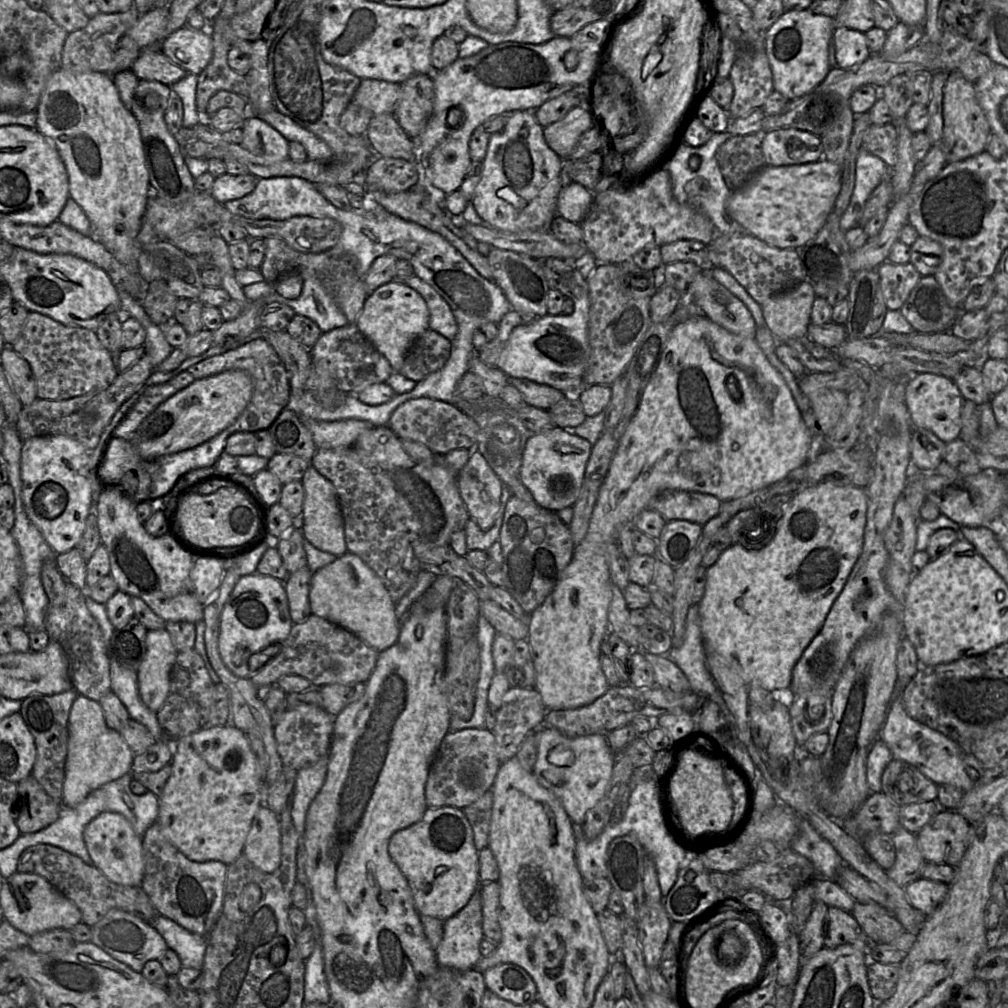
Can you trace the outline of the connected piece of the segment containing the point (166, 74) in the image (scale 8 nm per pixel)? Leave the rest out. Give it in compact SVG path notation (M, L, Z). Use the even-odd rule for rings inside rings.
M142 49L130 70L139 80L155 80L169 86L187 75L159 49Z

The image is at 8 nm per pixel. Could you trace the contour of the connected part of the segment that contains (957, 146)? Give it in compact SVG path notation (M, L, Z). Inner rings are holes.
M959 71L947 72L943 96L943 140L947 163L957 162L986 150L992 134L989 122L978 103L974 83Z

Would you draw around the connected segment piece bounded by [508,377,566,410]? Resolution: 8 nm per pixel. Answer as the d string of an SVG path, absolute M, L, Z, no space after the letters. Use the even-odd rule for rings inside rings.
M508 377L508 383L521 392L528 405L543 410L549 410L551 406L566 396L563 392L551 386L539 384L524 378Z

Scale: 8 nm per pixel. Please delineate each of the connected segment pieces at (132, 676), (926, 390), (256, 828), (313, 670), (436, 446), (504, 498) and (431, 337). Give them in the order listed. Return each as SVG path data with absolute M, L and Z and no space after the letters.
M111 659L110 679L111 691L121 700L130 718L142 723L156 740L169 739L159 725L157 712L150 710L140 698L136 671Z
M919 373L910 376L907 381L905 403L913 428L930 430L945 443L959 437L963 401L964 398L953 380L945 376Z
M265 804L254 816L242 854L266 873L274 872L280 866L280 819Z
M311 614L305 622L293 625L289 636L282 641L280 653L250 680L258 688L266 685L274 685L279 678L285 675L302 676L309 680L316 688L321 688L330 684L349 685L359 682L366 683L376 666L378 654L378 651L348 630Z
M430 398L402 403L392 413L387 426L399 439L419 442L438 454L461 448L475 450L479 433L476 422L456 406Z
M503 485L499 511L494 525L488 531L481 530L473 518L467 521L465 526L467 552L469 550L487 551L494 542L499 540L505 508L511 496L512 493L509 487Z
M428 328L411 346L399 373L419 382L440 370L449 359L450 352L451 340Z

